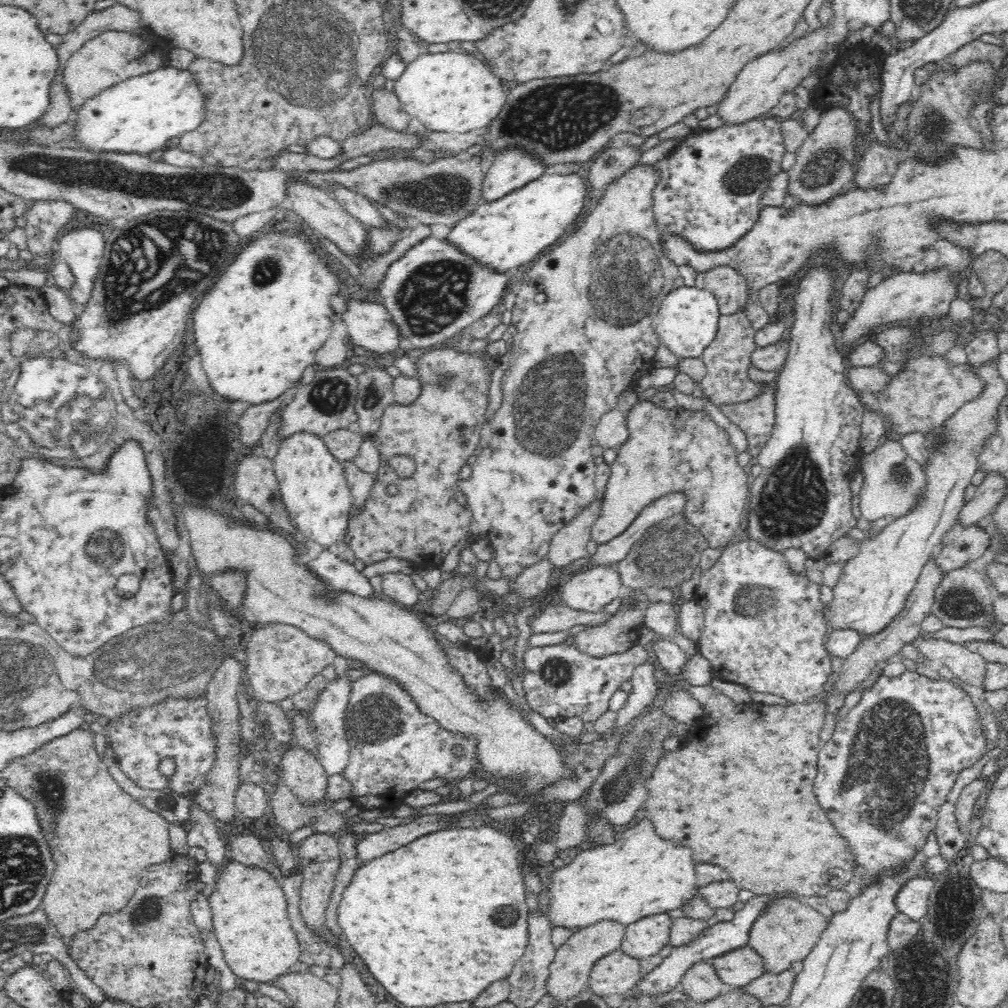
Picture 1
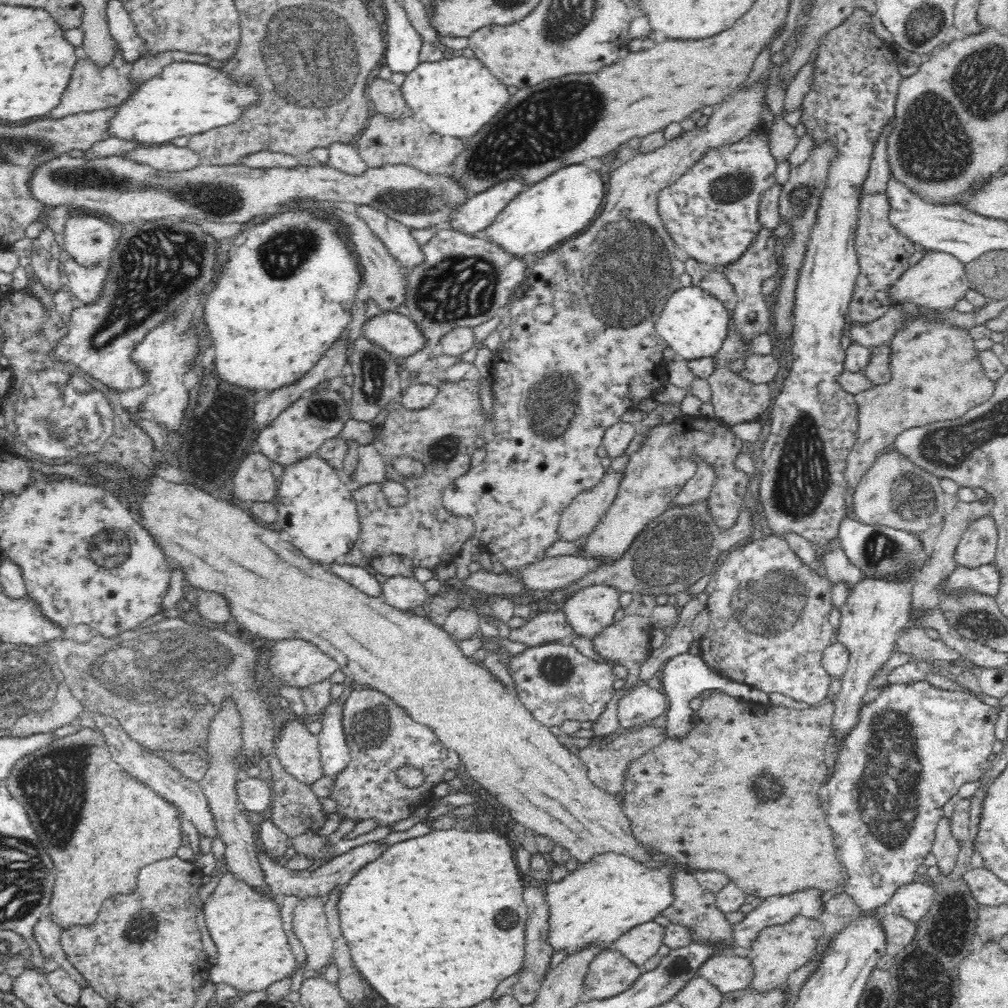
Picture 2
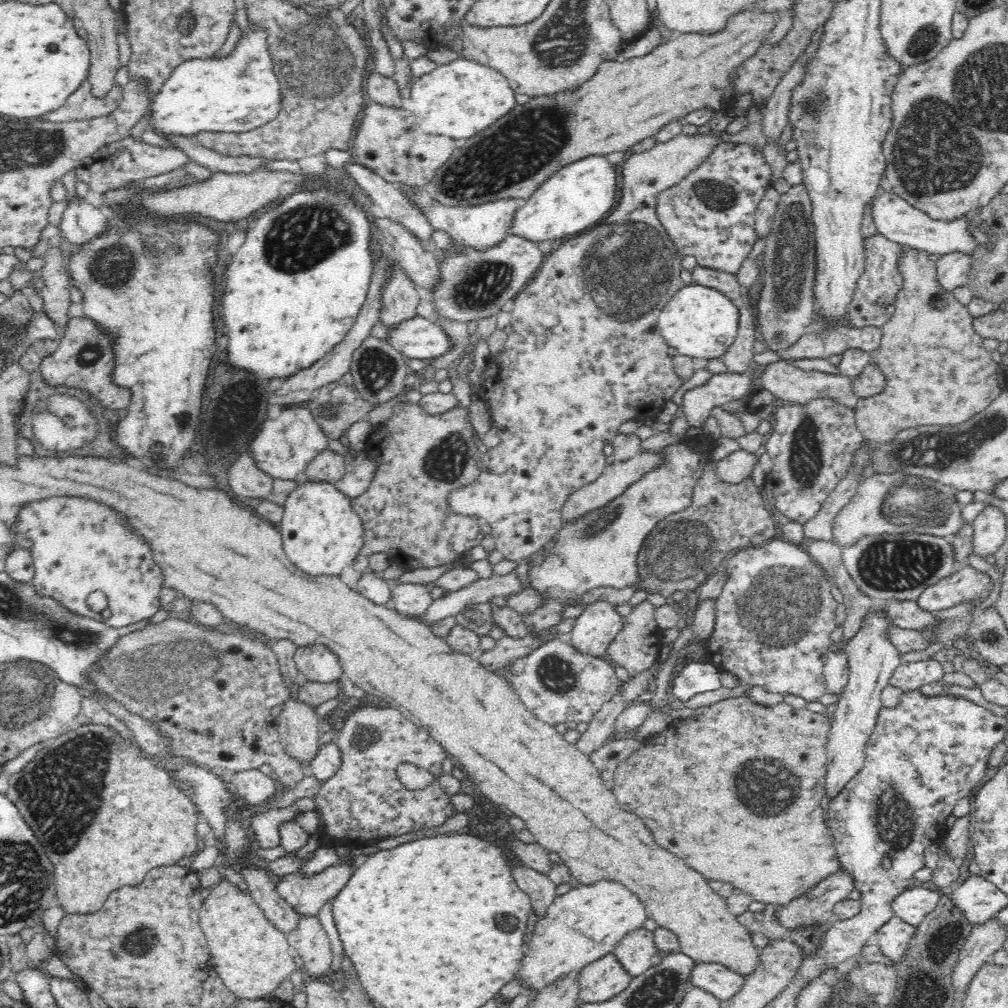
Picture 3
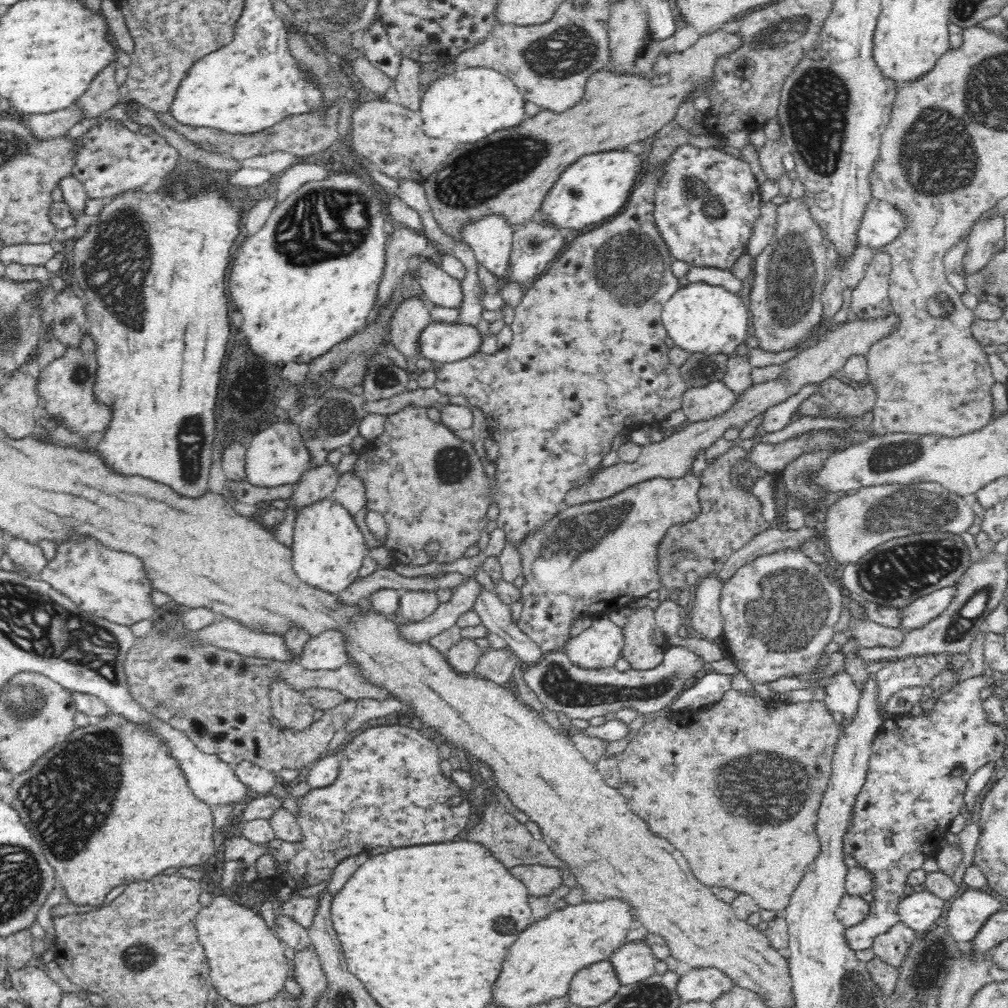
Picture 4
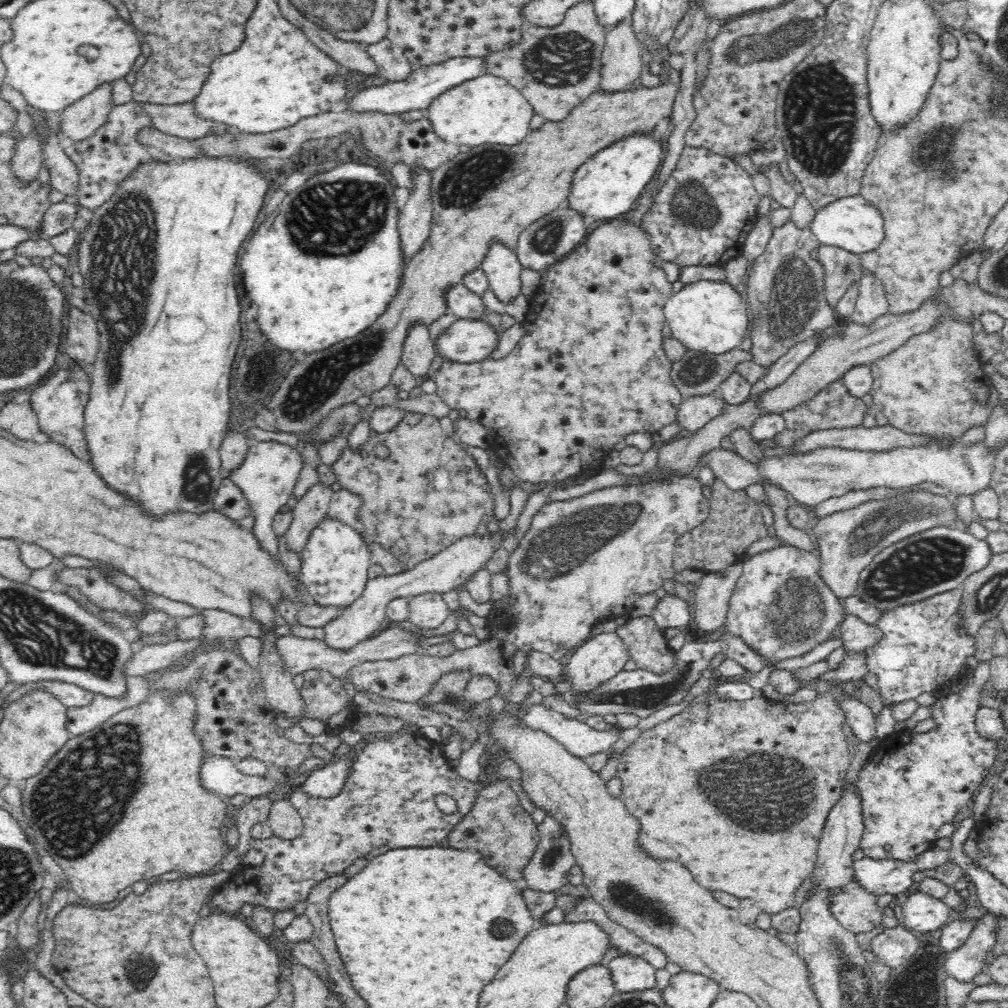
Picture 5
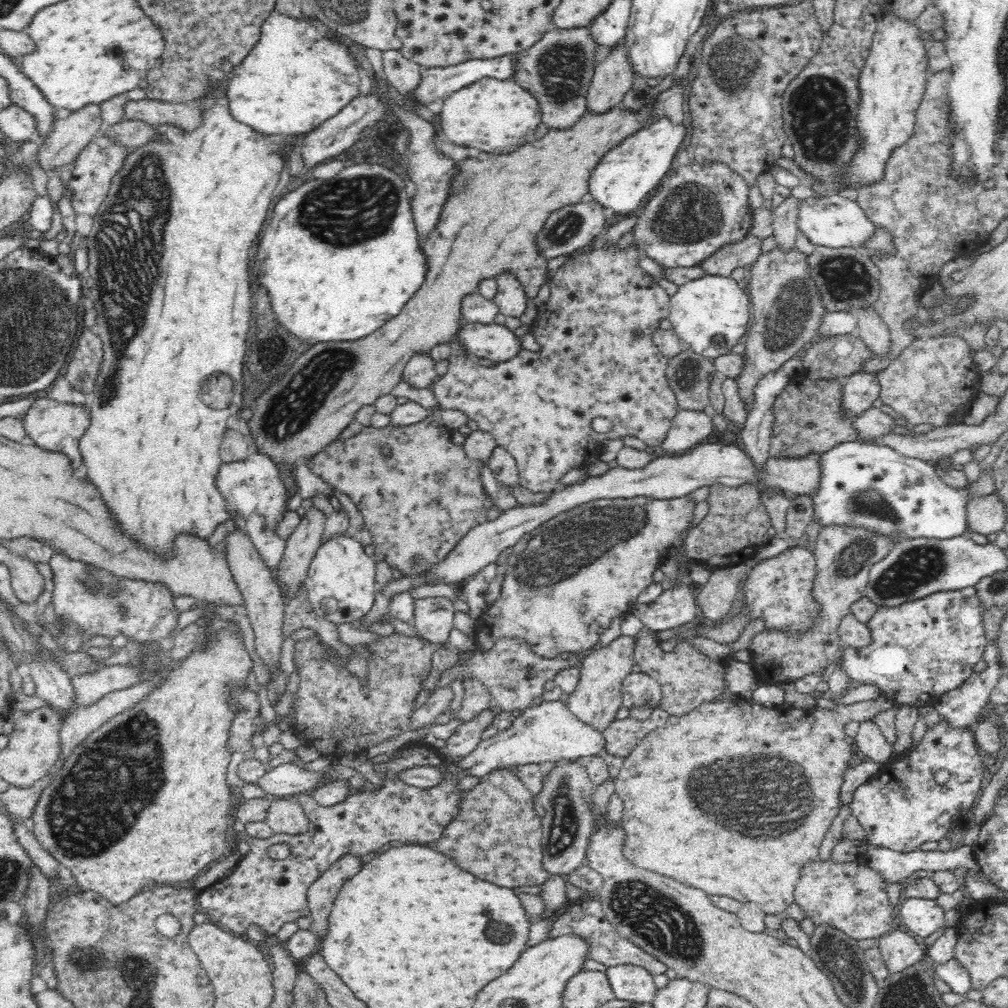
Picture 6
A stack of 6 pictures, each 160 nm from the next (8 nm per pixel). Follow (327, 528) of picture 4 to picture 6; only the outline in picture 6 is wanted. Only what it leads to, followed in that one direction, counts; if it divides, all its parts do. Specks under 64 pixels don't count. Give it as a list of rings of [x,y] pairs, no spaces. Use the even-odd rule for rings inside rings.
[[[353,532],[338,533],[323,541],[305,576],[305,590],[314,610],[337,625],[351,623],[374,604],[376,566]]]

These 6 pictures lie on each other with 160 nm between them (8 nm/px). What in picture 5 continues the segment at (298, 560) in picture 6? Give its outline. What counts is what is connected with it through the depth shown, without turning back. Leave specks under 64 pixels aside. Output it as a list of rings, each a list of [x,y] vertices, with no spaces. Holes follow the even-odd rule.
[[[318,481],[298,499],[296,506],[292,508],[292,522],[285,533],[291,550],[302,552],[310,532],[322,517],[327,516],[332,495],[332,488]]]

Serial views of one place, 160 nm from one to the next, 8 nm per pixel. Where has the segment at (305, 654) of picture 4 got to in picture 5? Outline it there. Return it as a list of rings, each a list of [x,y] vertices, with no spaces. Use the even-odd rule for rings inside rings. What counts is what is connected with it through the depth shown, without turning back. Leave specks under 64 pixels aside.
[[[503,532],[485,534],[484,536],[466,537],[449,546],[432,559],[418,564],[410,570],[403,570],[394,575],[380,575],[366,581],[362,596],[346,607],[334,620],[328,621],[323,627],[323,643],[335,651],[348,652],[356,644],[372,637],[372,633],[386,618],[386,606],[394,598],[410,598],[426,592],[444,594],[450,590],[462,588],[462,585],[476,571],[484,568],[500,544],[507,538]]]

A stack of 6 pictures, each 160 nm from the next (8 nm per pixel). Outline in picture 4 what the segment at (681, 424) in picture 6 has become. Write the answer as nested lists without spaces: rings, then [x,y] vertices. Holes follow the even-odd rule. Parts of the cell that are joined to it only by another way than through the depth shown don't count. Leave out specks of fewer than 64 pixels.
[[[715,380],[705,386],[686,389],[682,395],[681,409],[688,423],[706,421],[734,406],[738,394],[724,380]]]

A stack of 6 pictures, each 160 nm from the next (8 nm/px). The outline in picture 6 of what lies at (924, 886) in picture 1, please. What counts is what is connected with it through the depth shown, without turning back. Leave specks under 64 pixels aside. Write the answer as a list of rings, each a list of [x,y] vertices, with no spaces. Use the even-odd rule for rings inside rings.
[[[916,897],[902,898],[897,913],[901,921],[919,939],[930,936],[944,926],[944,910],[934,899]]]

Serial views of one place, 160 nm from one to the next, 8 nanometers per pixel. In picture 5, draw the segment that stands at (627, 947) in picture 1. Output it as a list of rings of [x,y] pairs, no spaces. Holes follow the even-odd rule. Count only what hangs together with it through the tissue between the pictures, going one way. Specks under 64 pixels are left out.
[[[630,953],[612,958],[608,964],[618,993],[634,992],[656,987],[656,967],[646,959]]]

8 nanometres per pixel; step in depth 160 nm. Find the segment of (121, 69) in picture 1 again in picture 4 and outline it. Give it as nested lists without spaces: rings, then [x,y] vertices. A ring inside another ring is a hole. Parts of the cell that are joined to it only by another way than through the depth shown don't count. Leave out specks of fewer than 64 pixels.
[[[78,100],[69,108],[38,114],[25,118],[25,124],[34,131],[34,135],[42,138],[50,138],[66,134],[72,126],[85,119],[85,110]]]

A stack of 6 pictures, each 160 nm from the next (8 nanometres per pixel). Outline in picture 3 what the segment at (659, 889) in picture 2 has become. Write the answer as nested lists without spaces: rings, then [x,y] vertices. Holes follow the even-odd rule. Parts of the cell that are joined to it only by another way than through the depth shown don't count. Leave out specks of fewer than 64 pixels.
[[[610,879],[595,880],[590,884],[580,883],[580,886],[571,888],[566,894],[554,895],[546,916],[536,922],[530,940],[525,943],[522,968],[515,978],[521,980],[524,992],[528,988],[539,991],[560,975],[579,973],[587,964],[612,953],[624,935],[644,926],[646,919],[645,901],[625,884]]]

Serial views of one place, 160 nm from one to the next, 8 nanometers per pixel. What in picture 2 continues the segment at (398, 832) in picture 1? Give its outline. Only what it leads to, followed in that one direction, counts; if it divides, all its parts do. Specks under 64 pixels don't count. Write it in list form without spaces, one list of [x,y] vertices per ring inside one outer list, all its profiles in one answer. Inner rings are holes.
[[[382,839],[376,840],[376,842],[366,842],[366,844],[360,844],[360,846],[334,857],[330,862],[312,871],[290,870],[284,867],[284,864],[278,864],[276,859],[269,856],[265,851],[257,852],[257,859],[263,874],[263,880],[275,896],[280,898],[284,895],[293,895],[300,899],[308,895],[322,895],[322,898],[327,898],[331,888],[334,888],[337,884],[346,885],[351,878],[354,878],[355,874],[358,874],[359,870],[362,870],[370,862],[378,860],[386,850],[388,850],[388,844],[382,842]]]

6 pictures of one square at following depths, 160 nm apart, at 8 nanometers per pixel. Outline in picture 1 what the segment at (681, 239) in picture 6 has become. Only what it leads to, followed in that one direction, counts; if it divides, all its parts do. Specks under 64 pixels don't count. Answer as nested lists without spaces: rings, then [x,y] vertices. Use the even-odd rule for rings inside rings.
[[[765,116],[744,124],[724,124],[715,130],[690,130],[666,158],[652,163],[651,168],[658,177],[652,192],[653,222],[659,232],[679,233],[702,251],[729,247],[745,235],[758,218],[764,190],[773,176],[781,171],[780,162],[787,151],[782,136],[782,121],[777,117]]]

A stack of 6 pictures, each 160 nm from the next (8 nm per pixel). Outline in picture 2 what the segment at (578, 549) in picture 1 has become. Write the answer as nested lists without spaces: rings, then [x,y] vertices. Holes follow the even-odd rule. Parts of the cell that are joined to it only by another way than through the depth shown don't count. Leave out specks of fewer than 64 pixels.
[[[606,470],[604,478],[592,490],[578,493],[570,506],[566,508],[559,521],[558,533],[566,542],[578,542],[586,540],[587,537],[598,526],[604,513],[615,499],[619,480],[622,478],[621,472],[609,472]]]

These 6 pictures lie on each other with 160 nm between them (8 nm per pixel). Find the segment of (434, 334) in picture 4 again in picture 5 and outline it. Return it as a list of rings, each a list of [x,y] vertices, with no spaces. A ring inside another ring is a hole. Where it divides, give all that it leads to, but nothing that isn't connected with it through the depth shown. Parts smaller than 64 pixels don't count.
[[[457,319],[450,328],[438,333],[433,338],[433,347],[435,354],[441,356],[444,360],[450,360],[458,363],[473,363],[484,360],[494,350],[496,341],[499,339],[494,327],[487,321],[479,319]]]

